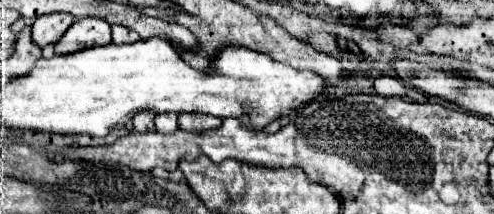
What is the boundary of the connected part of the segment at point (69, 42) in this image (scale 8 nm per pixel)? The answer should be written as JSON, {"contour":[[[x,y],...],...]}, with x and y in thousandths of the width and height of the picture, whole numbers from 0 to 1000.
{"contour":[[[196,79],[156,89],[132,164],[111,201],[111,257],[168,238],[176,220],[200,220],[225,201],[225,117]]]}

